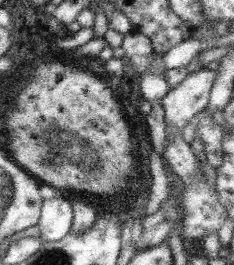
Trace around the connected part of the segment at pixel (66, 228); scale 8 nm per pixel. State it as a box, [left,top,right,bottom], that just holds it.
[37,196,71,241]

